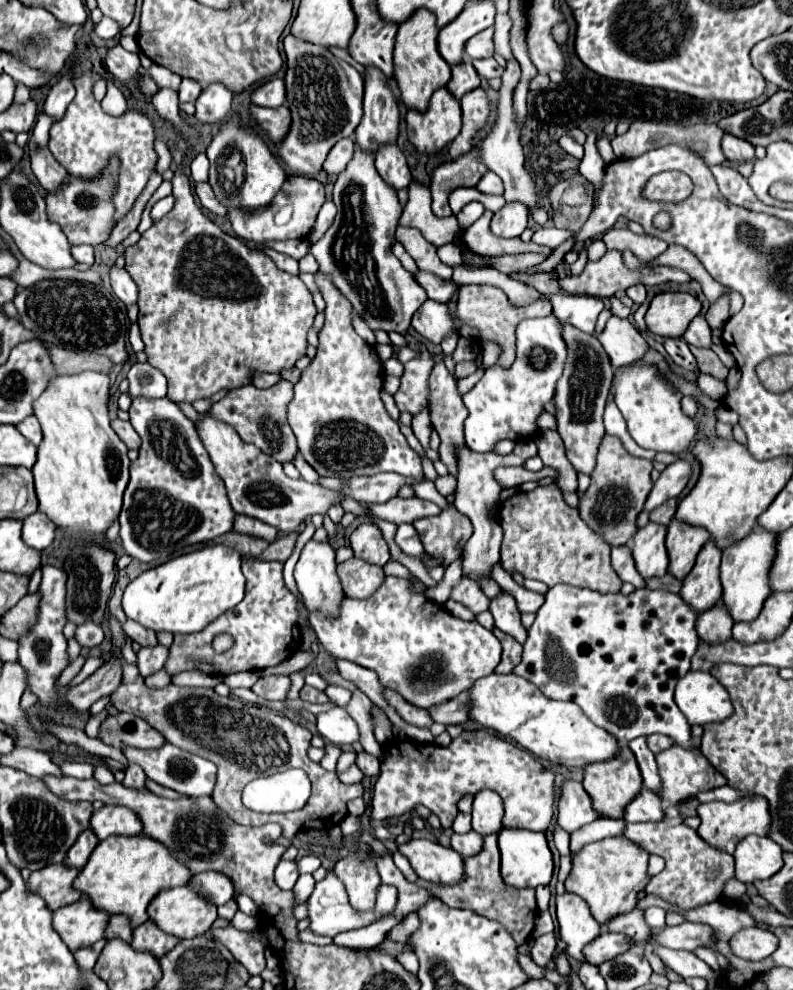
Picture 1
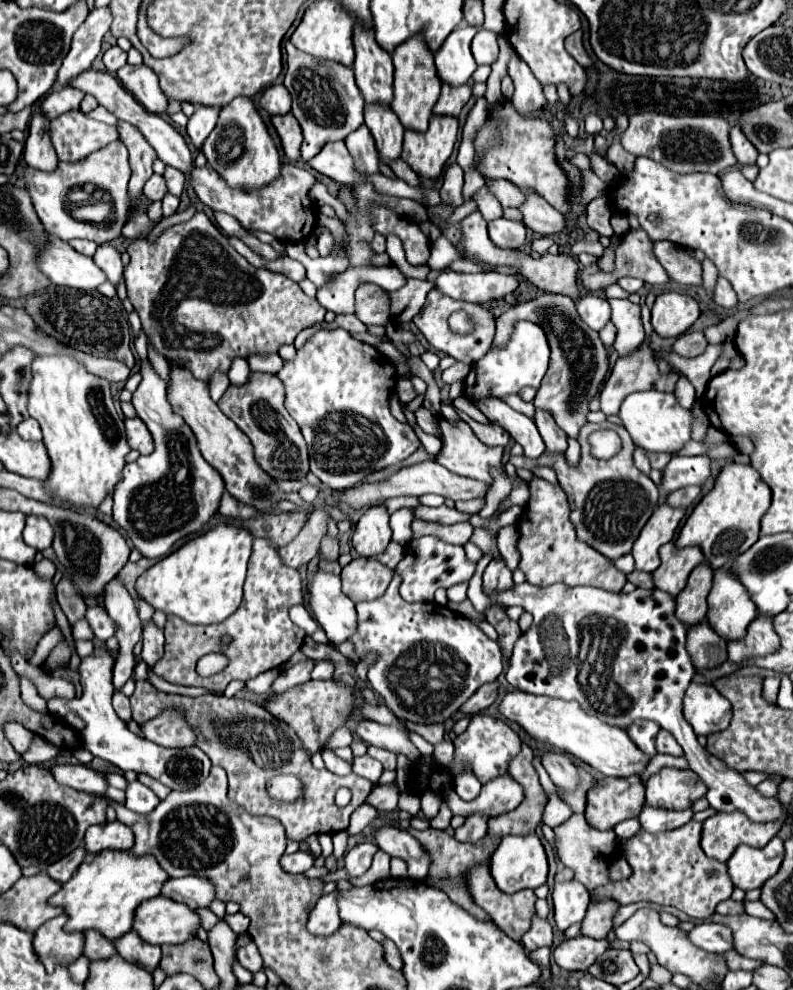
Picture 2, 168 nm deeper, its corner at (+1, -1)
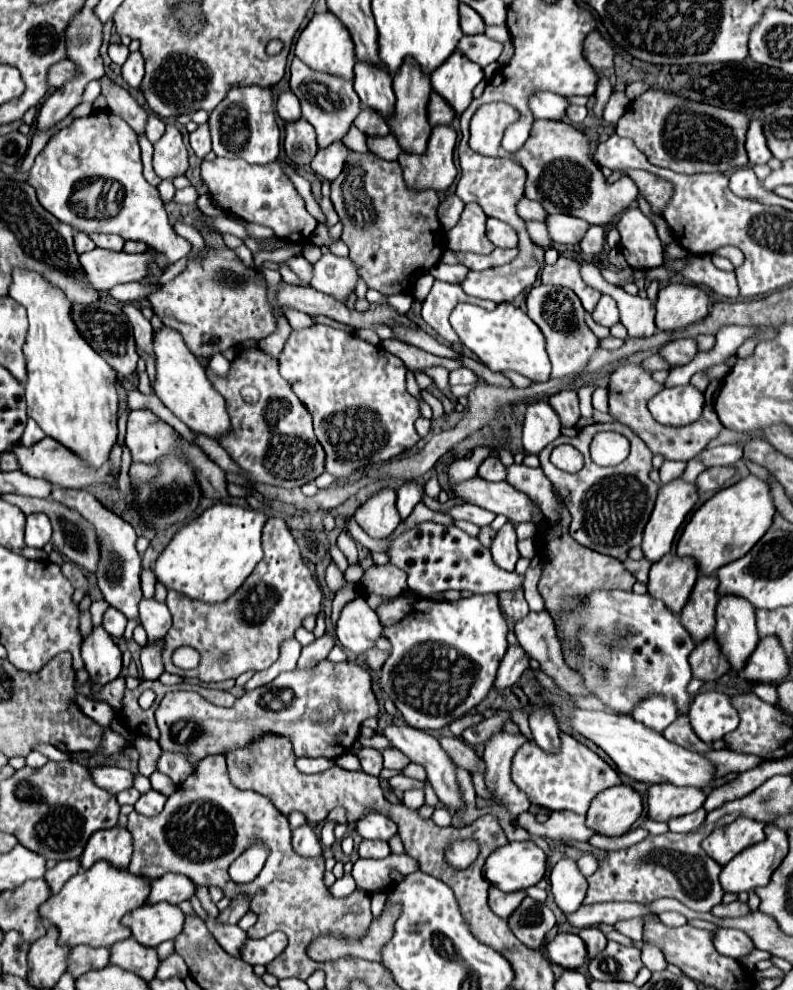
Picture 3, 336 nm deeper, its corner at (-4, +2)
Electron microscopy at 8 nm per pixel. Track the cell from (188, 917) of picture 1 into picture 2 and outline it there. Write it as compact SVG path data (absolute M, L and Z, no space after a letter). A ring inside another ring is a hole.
M163 895L145 901L137 911L135 911L135 923L133 929L145 939L147 943L153 945L165 945L165 943L185 943L191 937L197 937L197 929L201 927L199 915L189 909L185 903L177 903L173 899L167 899Z

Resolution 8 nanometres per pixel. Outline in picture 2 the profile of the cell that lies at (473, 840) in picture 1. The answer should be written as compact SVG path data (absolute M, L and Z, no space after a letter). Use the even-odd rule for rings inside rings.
M469 815L467 821L455 829L455 839L465 843L475 843L483 839L487 833L487 819L483 815Z

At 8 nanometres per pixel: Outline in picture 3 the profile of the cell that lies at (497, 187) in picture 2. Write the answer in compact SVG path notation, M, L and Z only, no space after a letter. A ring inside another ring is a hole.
M522 198L520 204L518 204L518 214L520 218L524 220L538 220L538 222L546 222L544 216L548 216L548 212L542 208L542 204L534 202L534 200L528 200L528 198Z

